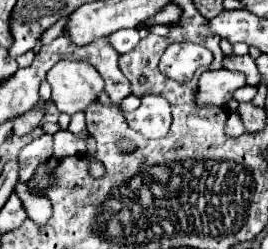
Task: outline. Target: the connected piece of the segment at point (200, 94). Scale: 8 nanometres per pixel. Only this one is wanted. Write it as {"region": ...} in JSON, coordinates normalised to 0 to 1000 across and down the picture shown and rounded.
{"region":[[[765,285],[743,309],[735,357],[728,357],[728,414],[743,430],[787,430],[787,422],[840,422],[862,390],[869,365],[907,349],[907,301],[877,285]]]}

